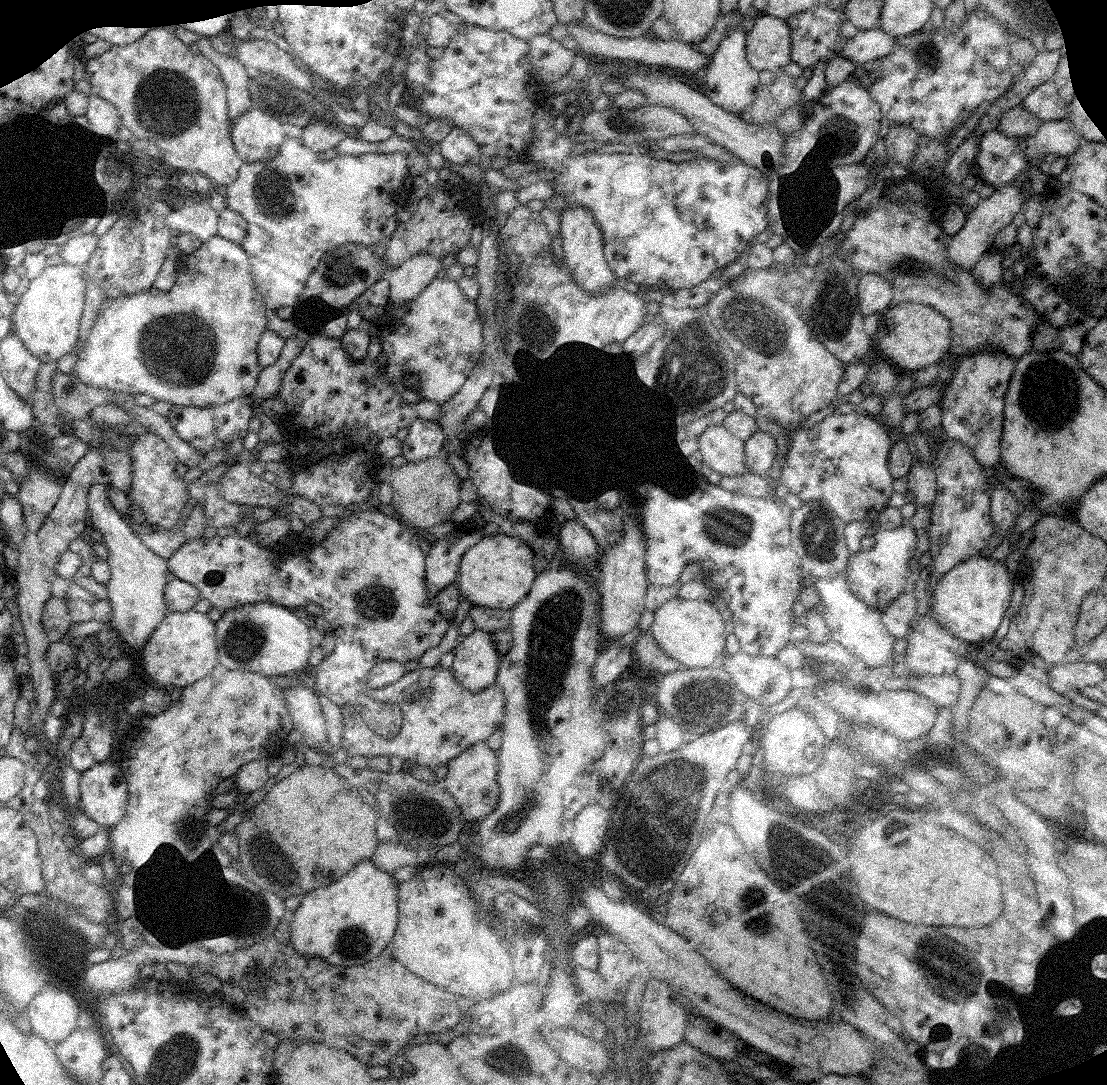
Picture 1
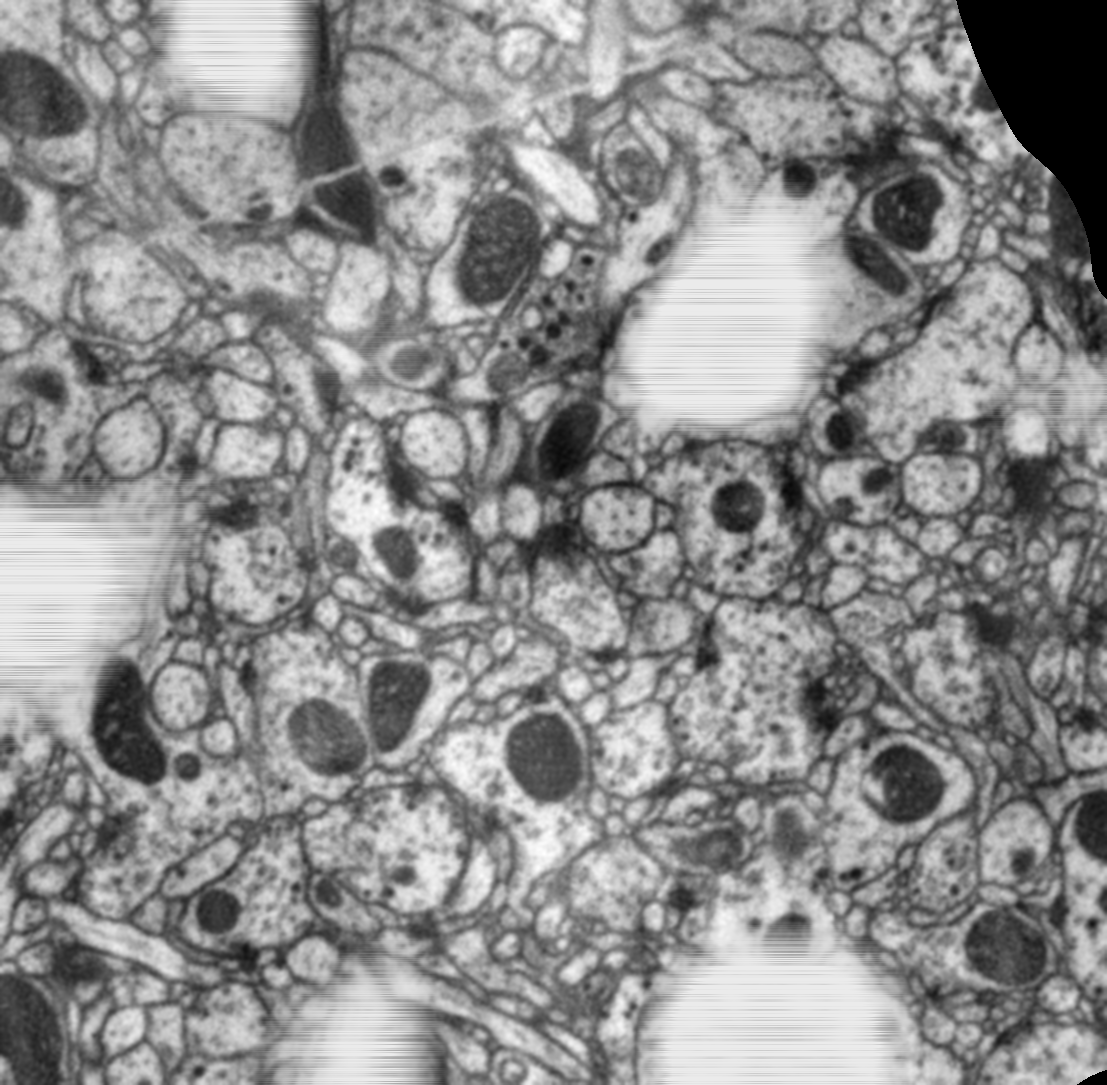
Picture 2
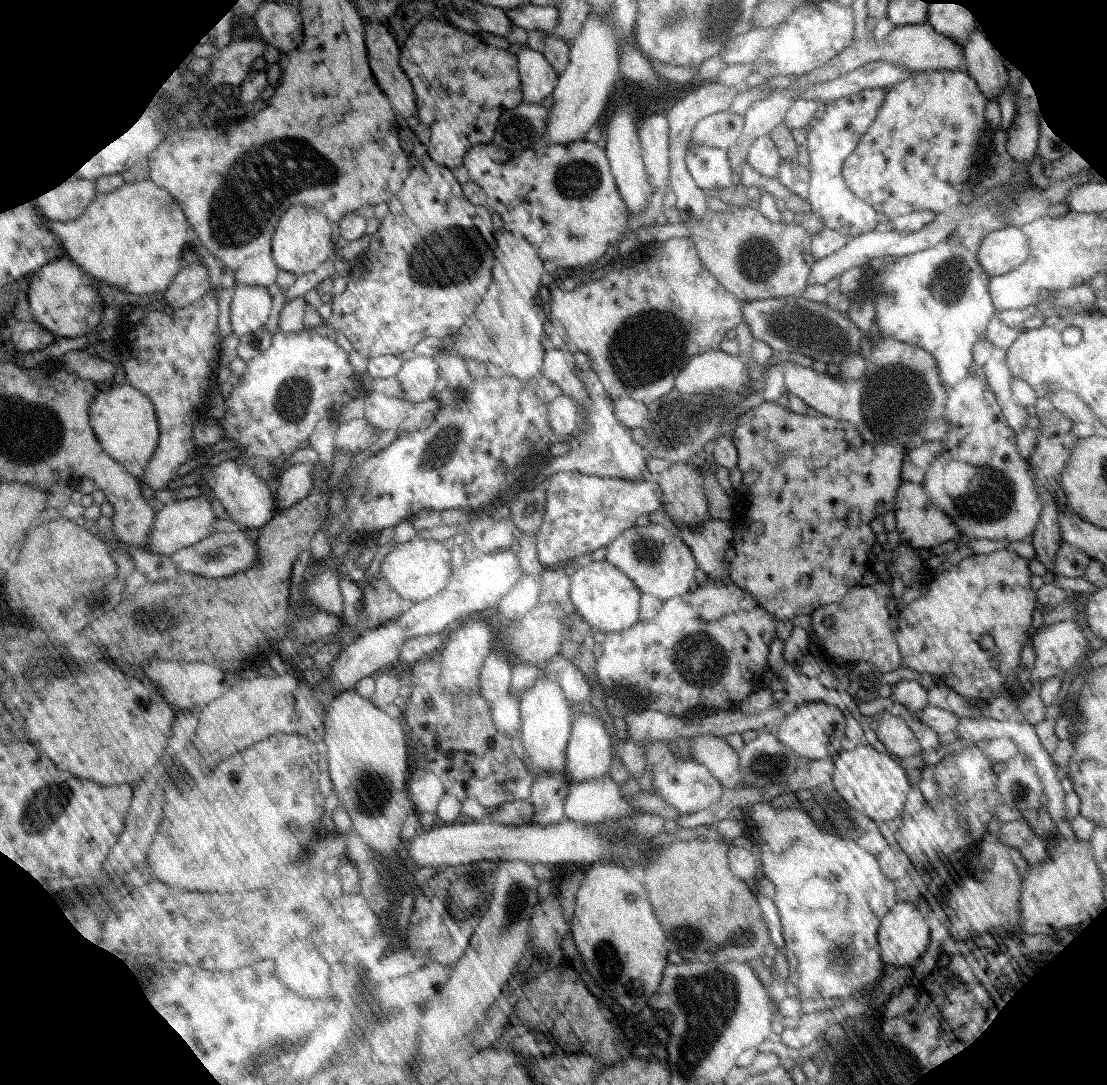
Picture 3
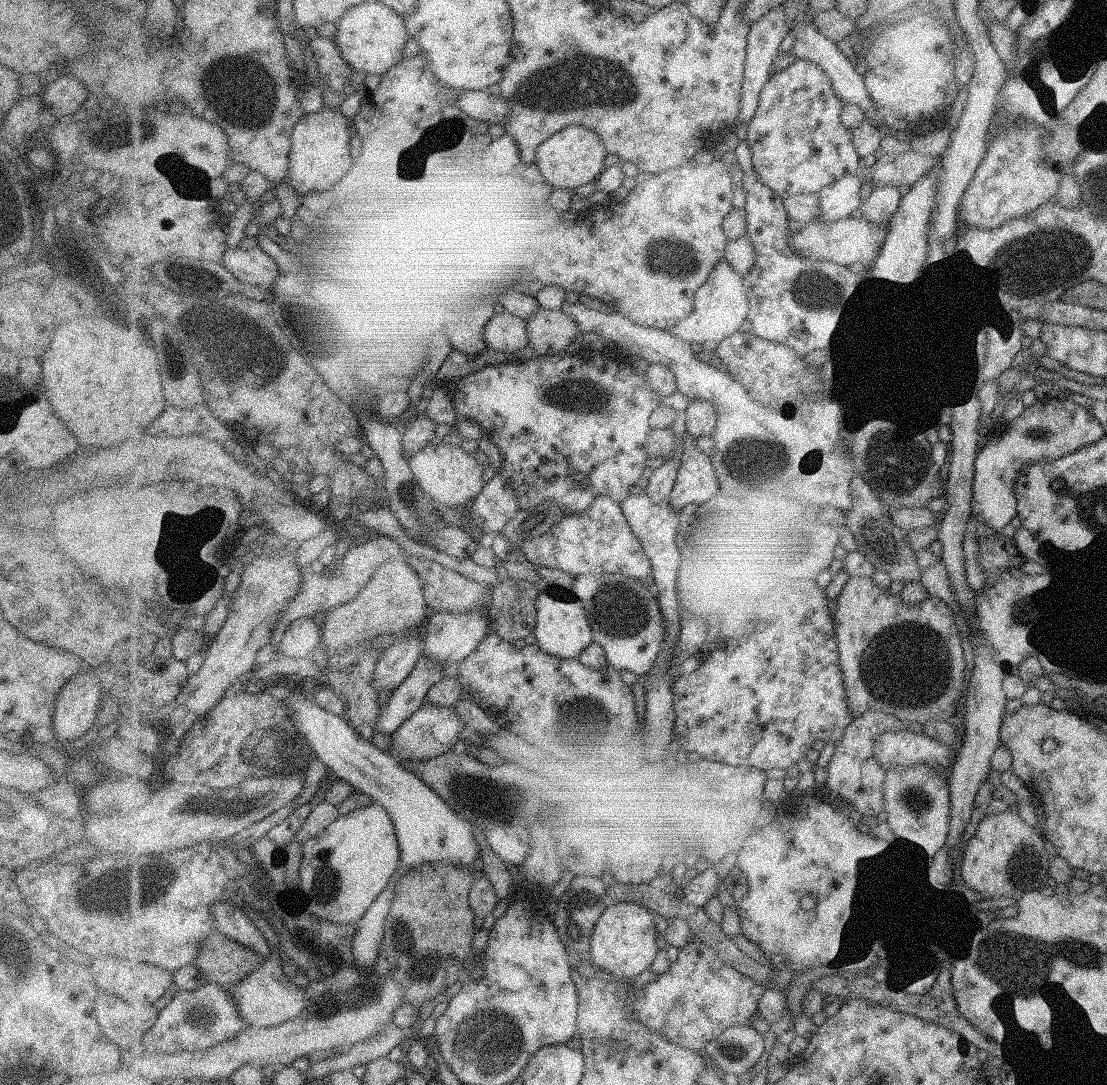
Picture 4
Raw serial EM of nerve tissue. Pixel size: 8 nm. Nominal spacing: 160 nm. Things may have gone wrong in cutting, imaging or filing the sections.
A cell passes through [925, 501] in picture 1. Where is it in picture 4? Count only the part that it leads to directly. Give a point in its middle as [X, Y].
[504, 155]

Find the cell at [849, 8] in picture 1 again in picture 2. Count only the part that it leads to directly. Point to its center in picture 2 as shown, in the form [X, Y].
[168, 1021]

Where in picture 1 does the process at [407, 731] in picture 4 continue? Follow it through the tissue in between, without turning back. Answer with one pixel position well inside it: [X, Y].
[476, 657]

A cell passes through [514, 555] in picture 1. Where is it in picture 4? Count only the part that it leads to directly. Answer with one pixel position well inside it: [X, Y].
[563, 628]

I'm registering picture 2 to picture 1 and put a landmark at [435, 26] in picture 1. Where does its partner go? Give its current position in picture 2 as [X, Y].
[603, 1070]

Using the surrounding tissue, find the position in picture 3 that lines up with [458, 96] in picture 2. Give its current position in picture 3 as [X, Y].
[261, 893]

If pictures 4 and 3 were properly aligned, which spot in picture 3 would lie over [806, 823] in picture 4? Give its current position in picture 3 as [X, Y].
[929, 579]

